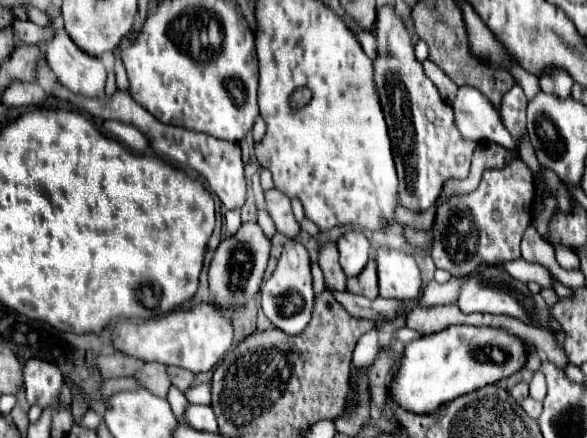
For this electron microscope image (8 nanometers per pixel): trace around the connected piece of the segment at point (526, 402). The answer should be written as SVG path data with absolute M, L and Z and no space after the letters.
M531 397L523 399L523 401L521 401L521 407L523 407L525 413L527 413L529 417L533 417L533 419L537 419L537 417L541 415L541 409L543 409L543 405L541 405L539 401L533 401Z

